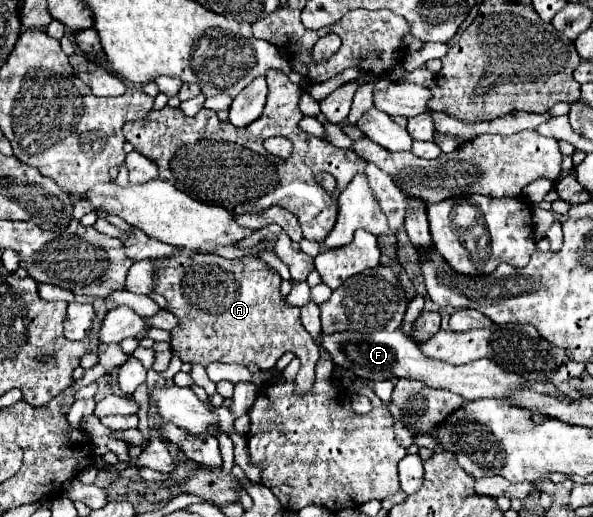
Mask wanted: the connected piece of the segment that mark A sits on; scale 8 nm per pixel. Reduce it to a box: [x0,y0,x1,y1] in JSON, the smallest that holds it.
[154,250,320,392]

